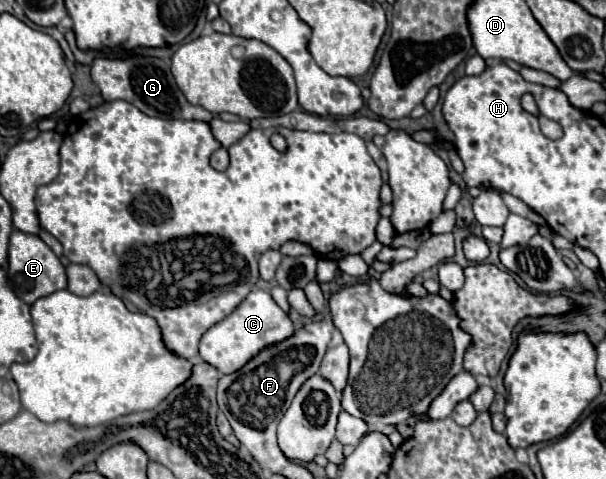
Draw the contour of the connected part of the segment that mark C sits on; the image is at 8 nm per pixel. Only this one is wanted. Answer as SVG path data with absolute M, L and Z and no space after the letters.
M253 289L245 301L223 321L213 325L199 343L199 355L205 363L213 365L219 373L229 375L239 371L247 361L251 361L255 355L259 355L265 347L271 347L275 343L281 343L289 339L295 333L295 327L285 311L279 309L279 305L273 301L273 297L263 289Z

